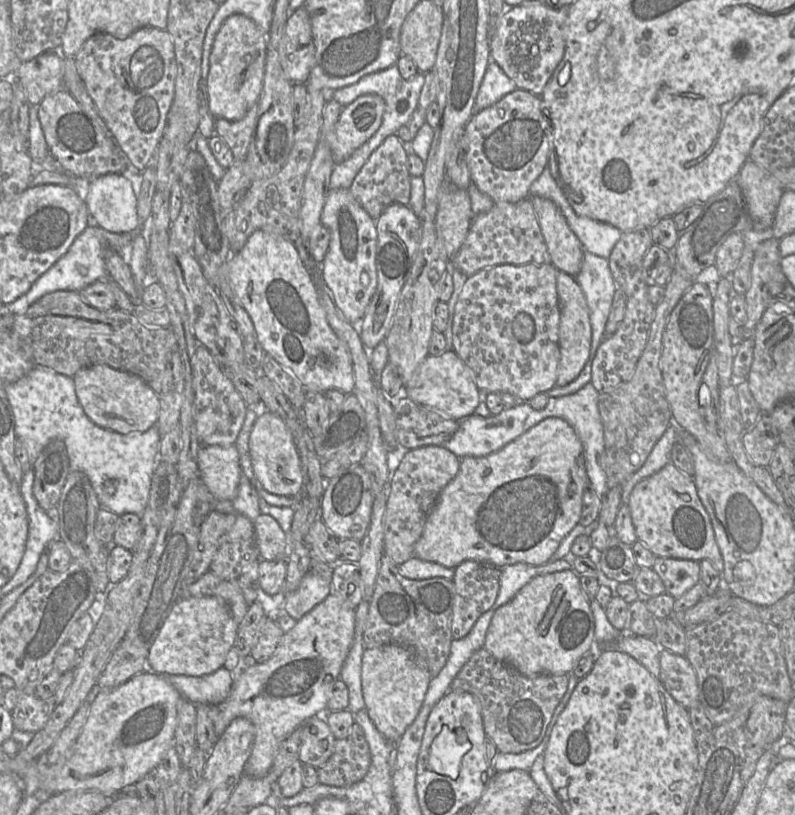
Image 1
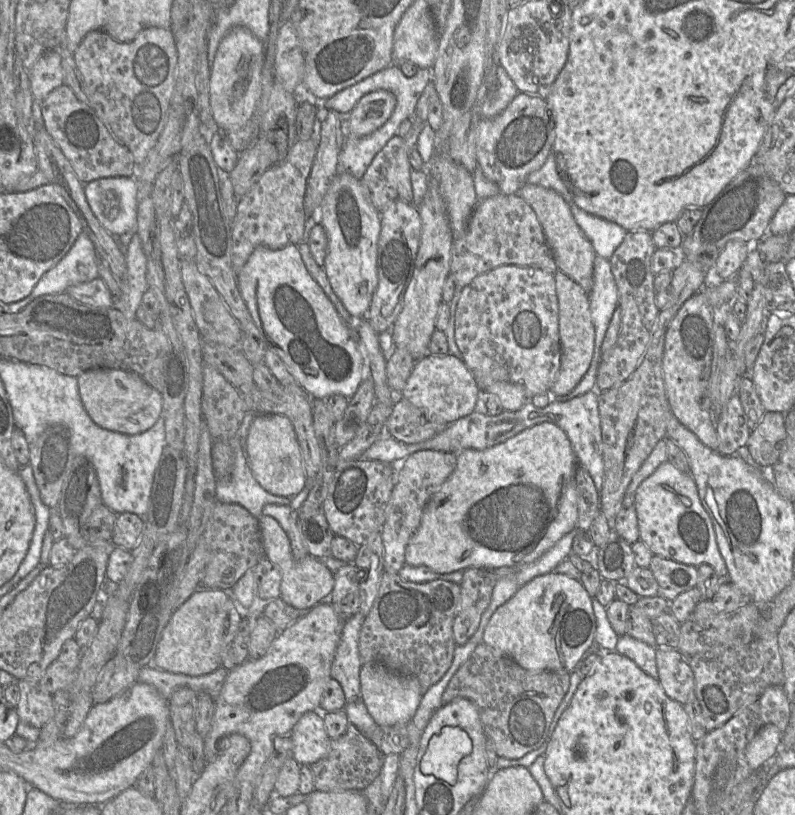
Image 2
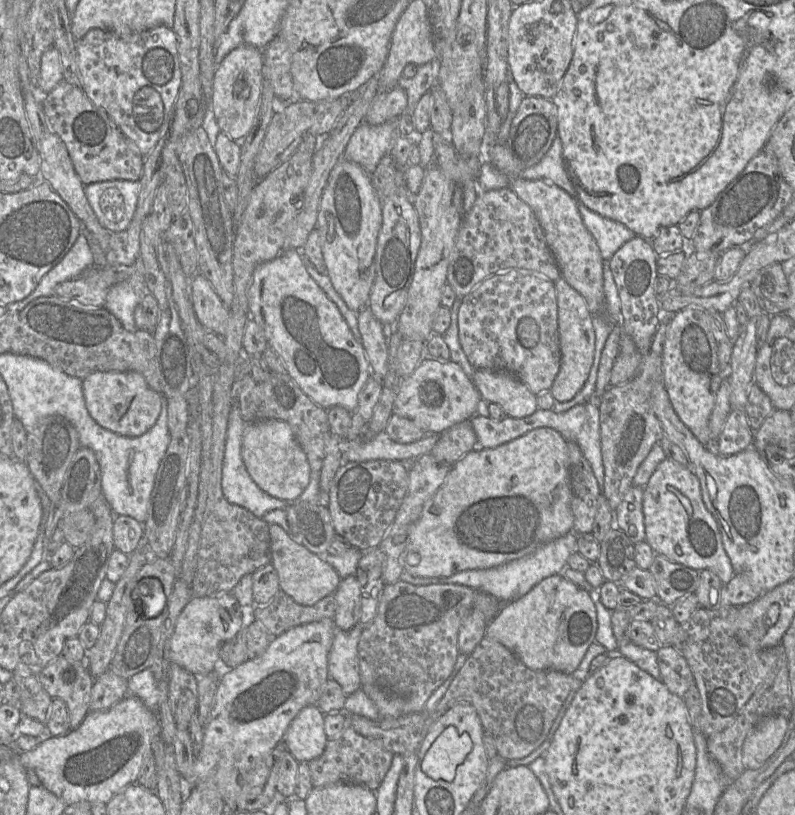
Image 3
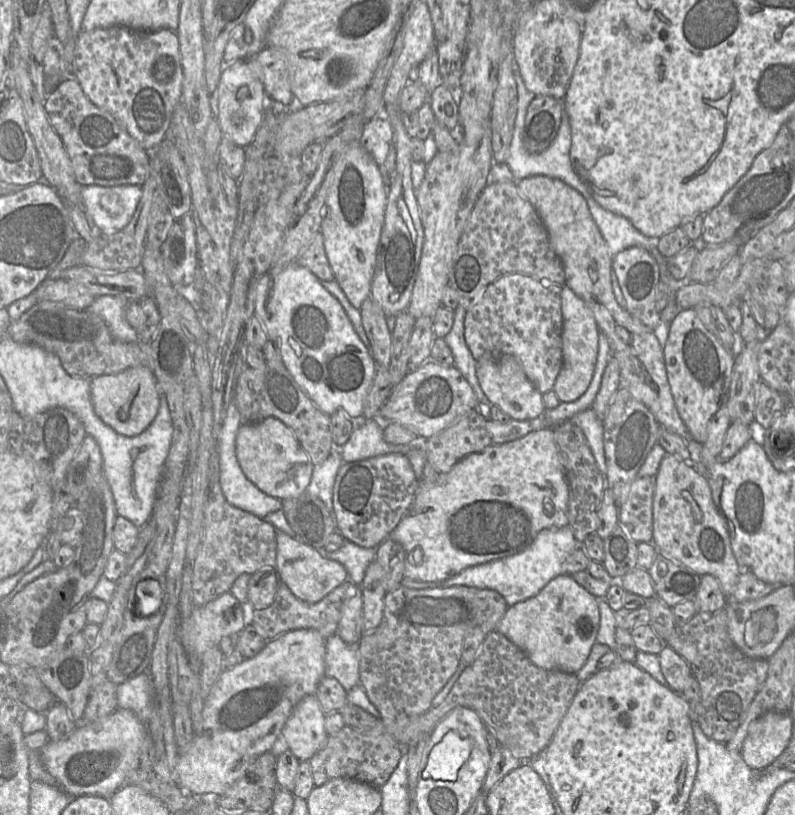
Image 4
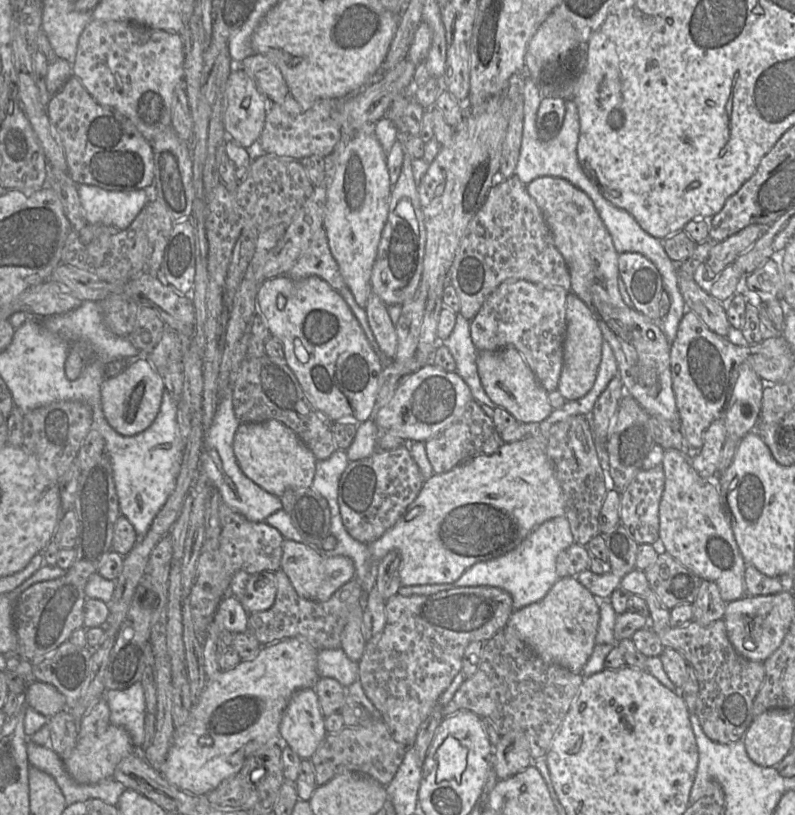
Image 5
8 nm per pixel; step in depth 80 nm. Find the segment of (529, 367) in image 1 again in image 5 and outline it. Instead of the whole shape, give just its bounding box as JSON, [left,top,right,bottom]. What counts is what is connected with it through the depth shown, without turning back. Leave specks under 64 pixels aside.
[470,279,566,391]

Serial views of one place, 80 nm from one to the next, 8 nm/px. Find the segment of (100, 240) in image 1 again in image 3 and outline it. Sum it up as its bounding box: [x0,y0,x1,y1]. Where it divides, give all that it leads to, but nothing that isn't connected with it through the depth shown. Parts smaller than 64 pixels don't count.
[4,234,95,313]

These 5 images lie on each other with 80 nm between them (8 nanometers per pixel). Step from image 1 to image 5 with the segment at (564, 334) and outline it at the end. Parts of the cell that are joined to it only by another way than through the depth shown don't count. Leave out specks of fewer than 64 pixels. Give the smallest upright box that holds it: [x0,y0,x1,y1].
[557,291,601,401]

